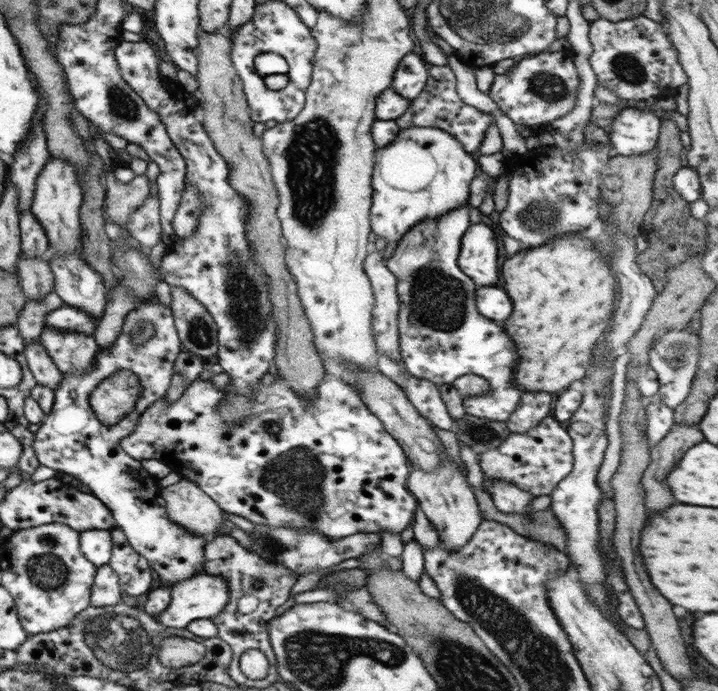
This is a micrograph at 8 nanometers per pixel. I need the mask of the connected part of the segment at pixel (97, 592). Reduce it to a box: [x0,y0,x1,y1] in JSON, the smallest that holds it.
[91,563,123,608]

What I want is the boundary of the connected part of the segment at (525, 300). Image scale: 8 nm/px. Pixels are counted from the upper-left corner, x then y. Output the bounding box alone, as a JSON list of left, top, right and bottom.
[502,233,618,394]

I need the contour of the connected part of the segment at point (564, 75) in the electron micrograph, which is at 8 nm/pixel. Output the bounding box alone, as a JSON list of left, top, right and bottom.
[488,50,580,128]

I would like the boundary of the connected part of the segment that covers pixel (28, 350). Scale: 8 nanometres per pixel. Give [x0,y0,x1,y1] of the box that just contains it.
[24,342,63,391]

